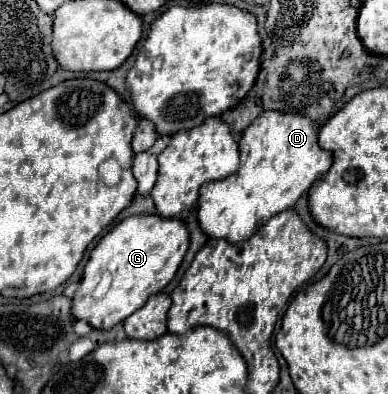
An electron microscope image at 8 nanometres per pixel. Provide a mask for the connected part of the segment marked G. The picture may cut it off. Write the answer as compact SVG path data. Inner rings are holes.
M148 214L122 220L92 250L84 268L82 284L72 298L72 316L102 330L110 330L118 322L124 322L132 312L144 306L150 294L160 292L174 278L188 246L190 232L180 218ZM100 282L110 284L108 288L102 288L102 294L98 296L96 288Z

